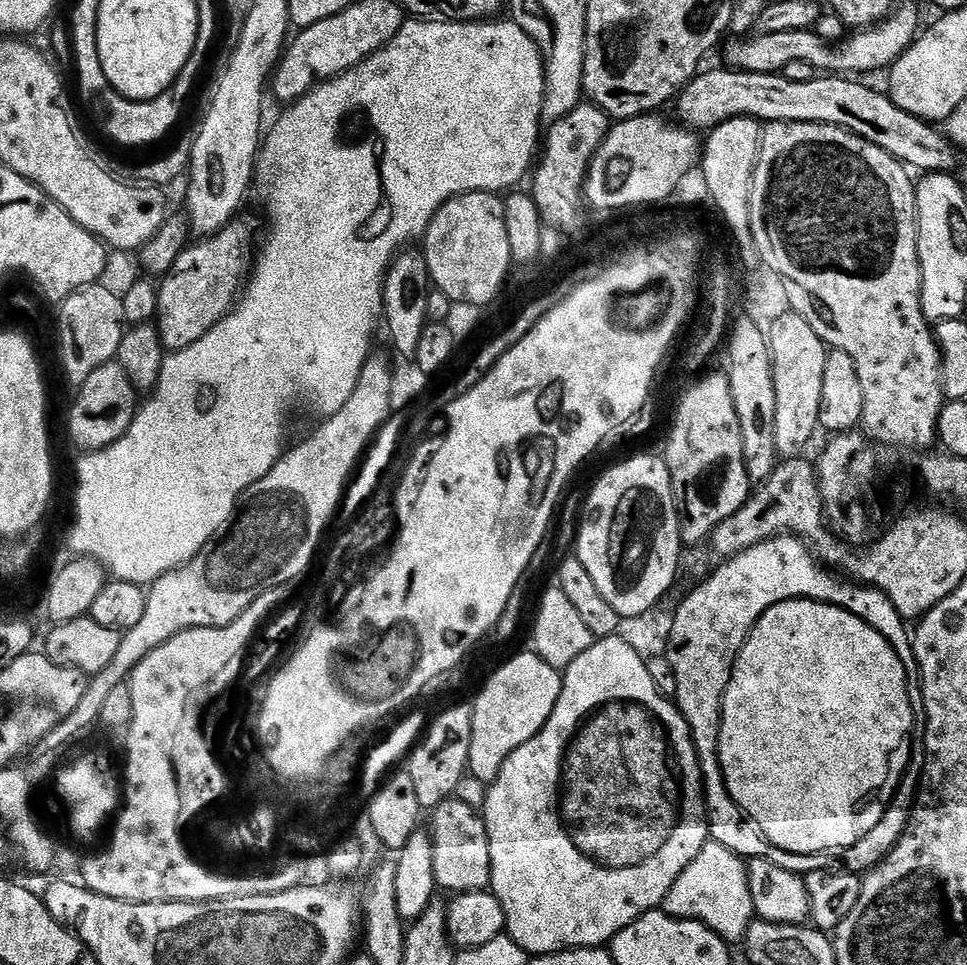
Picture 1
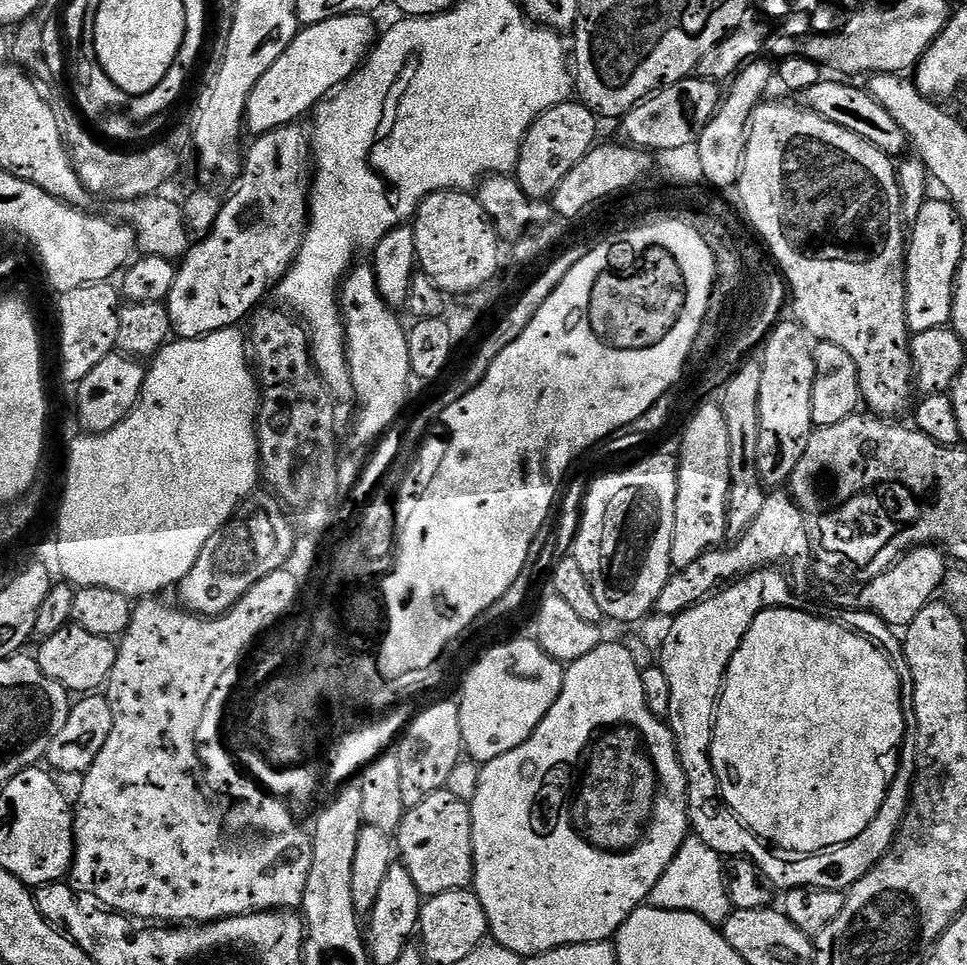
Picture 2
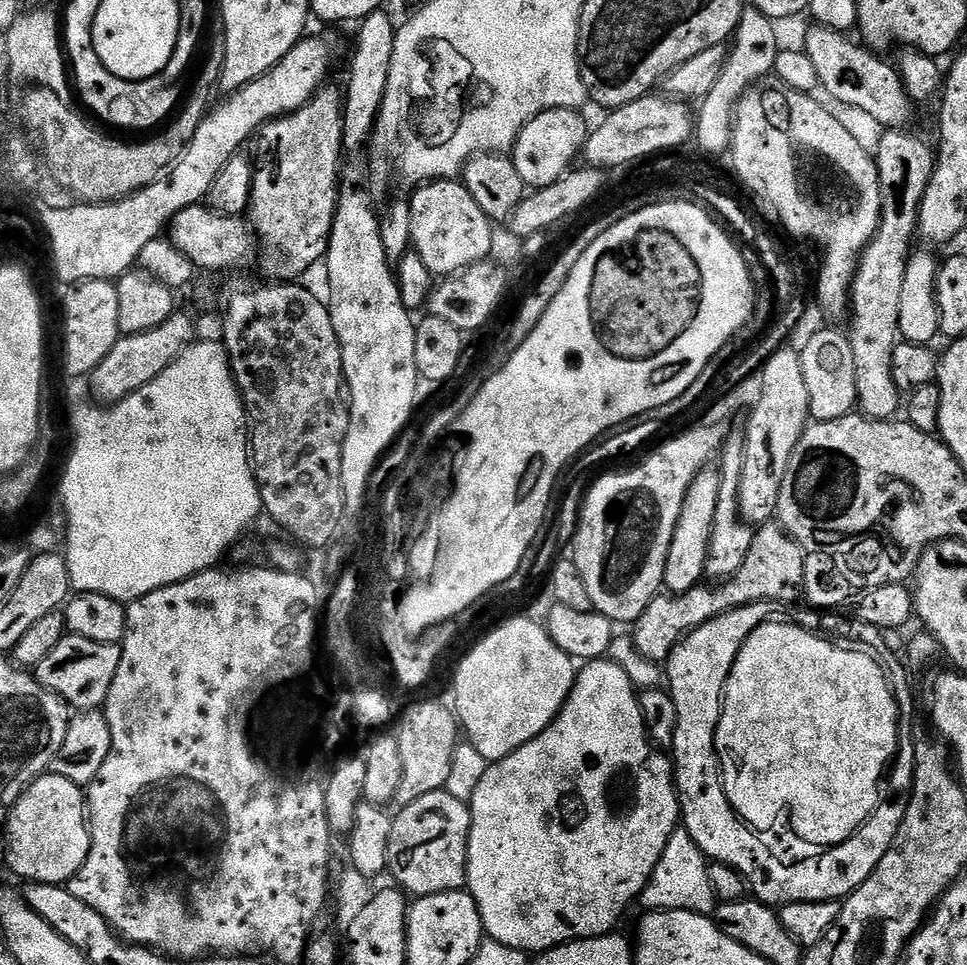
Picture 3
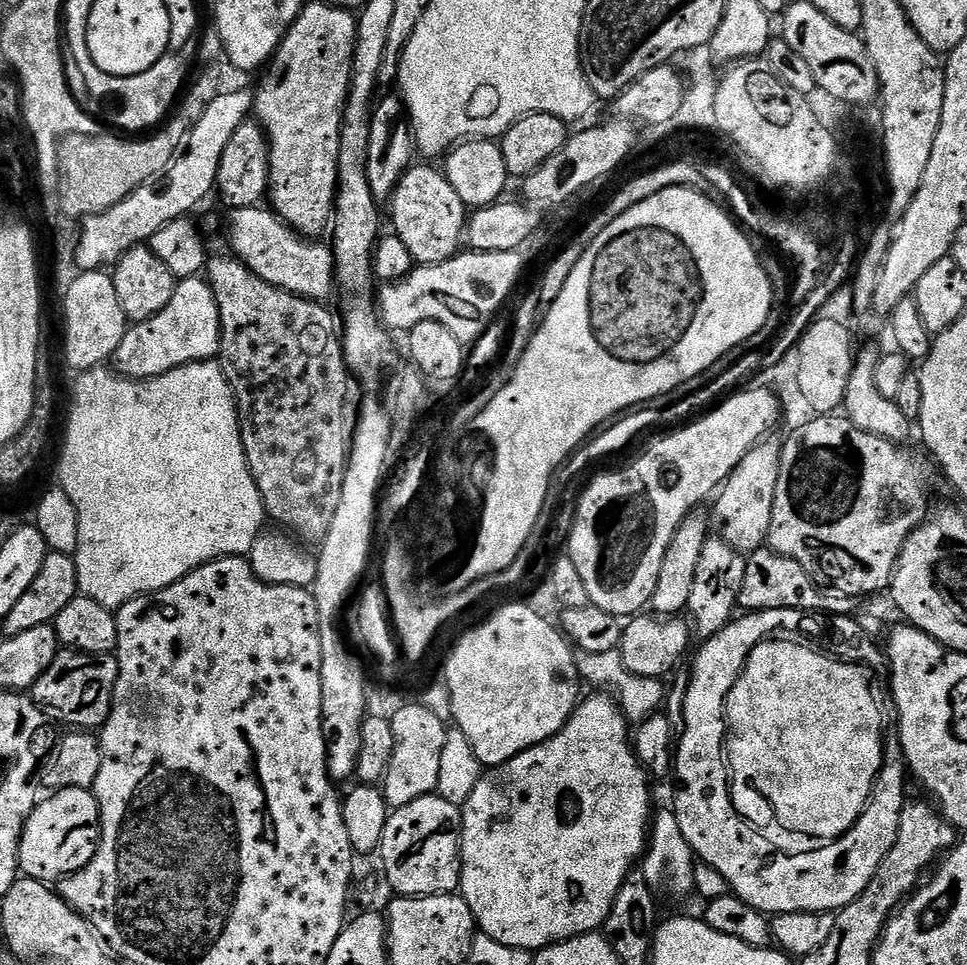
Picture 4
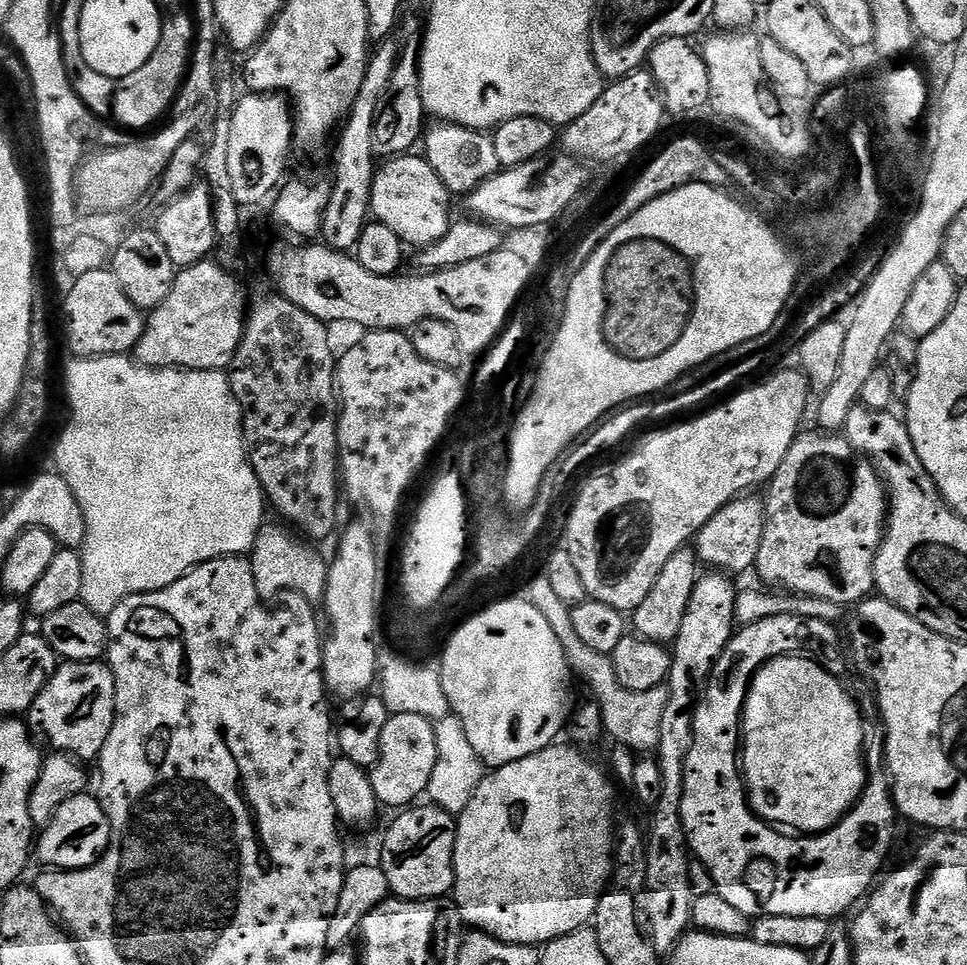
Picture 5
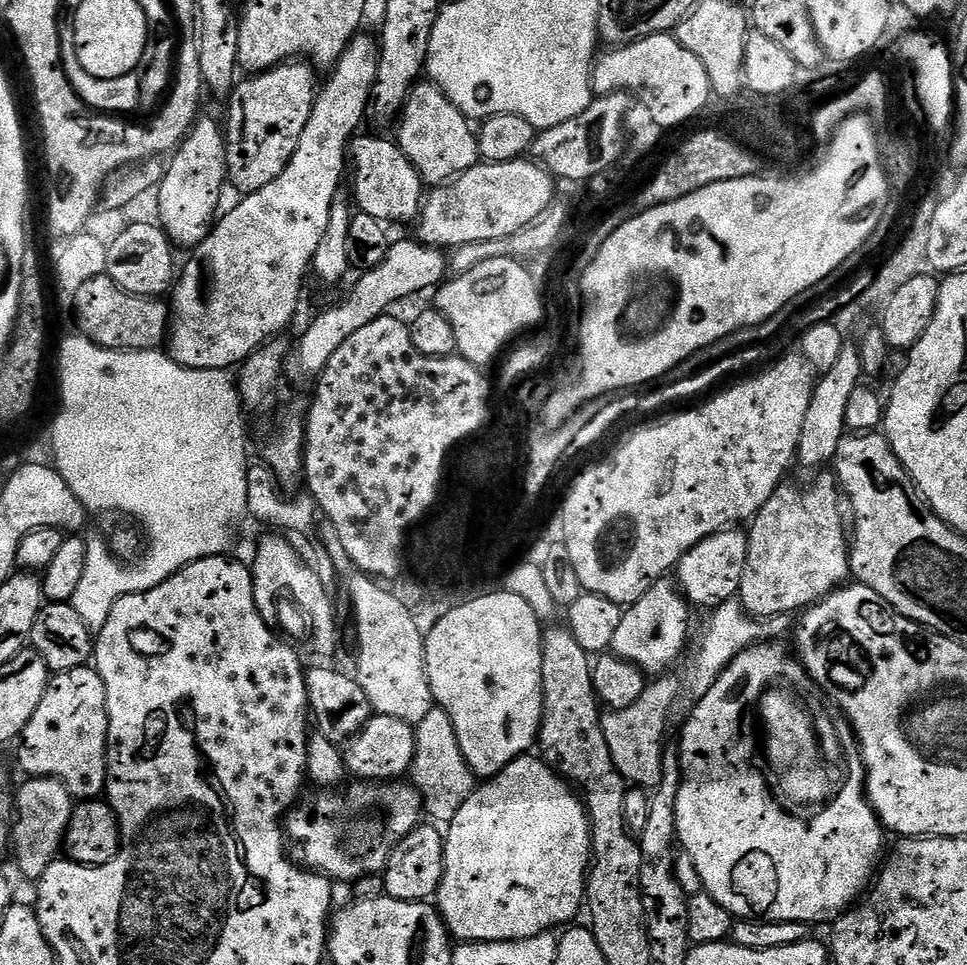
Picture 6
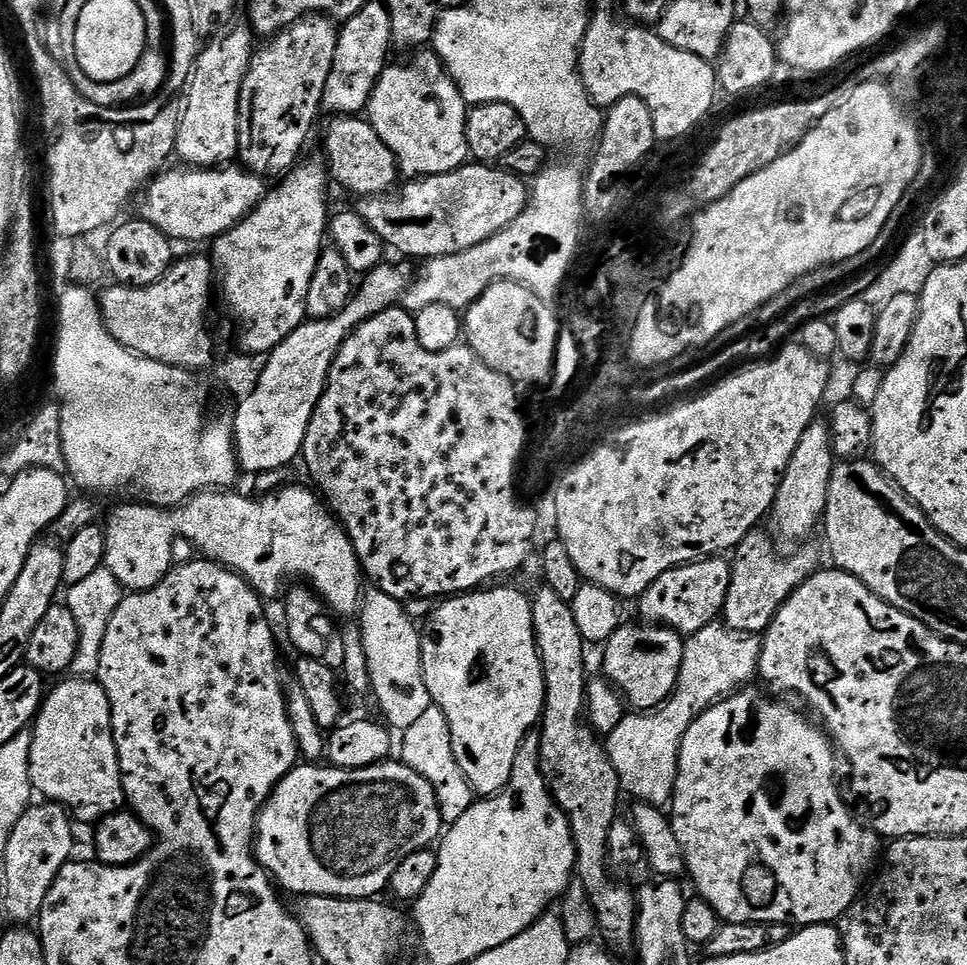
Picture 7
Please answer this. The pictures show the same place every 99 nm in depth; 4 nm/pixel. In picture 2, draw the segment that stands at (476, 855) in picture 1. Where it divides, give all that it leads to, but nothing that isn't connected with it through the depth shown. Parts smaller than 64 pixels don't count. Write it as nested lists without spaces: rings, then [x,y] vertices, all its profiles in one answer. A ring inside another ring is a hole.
[[[447,790],[430,794],[425,800],[418,802],[418,806],[407,809],[404,820],[395,833],[394,840],[398,845],[399,859],[410,876],[414,878],[414,884],[418,886],[421,897],[446,894],[450,890],[468,888],[473,883],[472,810],[468,802],[456,798]]]

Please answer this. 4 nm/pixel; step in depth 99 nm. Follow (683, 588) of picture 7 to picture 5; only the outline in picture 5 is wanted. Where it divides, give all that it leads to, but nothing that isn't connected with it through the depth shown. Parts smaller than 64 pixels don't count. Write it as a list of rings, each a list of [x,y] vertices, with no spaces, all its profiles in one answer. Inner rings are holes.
[[[745,494],[731,500],[702,530],[694,537],[694,551],[701,565],[709,564],[709,569],[720,574],[737,574],[755,565],[758,546],[762,546],[764,529],[764,500],[756,494]]]

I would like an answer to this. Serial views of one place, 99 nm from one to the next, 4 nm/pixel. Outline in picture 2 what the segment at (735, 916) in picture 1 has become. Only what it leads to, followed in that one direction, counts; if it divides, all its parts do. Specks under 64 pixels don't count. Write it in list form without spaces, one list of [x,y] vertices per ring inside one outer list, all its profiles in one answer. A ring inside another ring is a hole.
[[[695,834],[689,835],[667,867],[666,874],[658,880],[649,896],[649,903],[656,909],[696,913],[708,924],[723,925],[732,912],[725,872],[723,857]]]

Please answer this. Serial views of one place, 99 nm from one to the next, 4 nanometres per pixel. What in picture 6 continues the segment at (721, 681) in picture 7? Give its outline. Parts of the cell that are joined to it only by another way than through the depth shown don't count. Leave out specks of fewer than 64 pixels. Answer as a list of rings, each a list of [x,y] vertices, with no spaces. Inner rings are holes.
[[[733,598],[722,602],[717,608],[711,609],[708,620],[708,629],[700,636],[700,645],[696,648],[696,653],[692,656],[692,661],[688,664],[684,676],[688,679],[688,684],[692,687],[693,701],[701,700],[718,682],[718,678],[732,662],[742,654],[744,650],[757,642],[776,642],[784,635],[791,633],[794,628],[794,620],[791,615],[769,616],[761,618],[751,616],[745,608],[740,605],[739,599]],[[661,675],[656,682],[660,684],[653,683],[642,694],[642,698],[634,702],[634,706],[617,712],[608,710],[602,716],[606,746],[610,746],[610,758],[614,758],[614,766],[622,774],[624,781],[637,788],[652,790],[660,783],[668,719],[672,716],[672,707],[679,702],[680,695],[684,692],[683,682],[672,675]]]

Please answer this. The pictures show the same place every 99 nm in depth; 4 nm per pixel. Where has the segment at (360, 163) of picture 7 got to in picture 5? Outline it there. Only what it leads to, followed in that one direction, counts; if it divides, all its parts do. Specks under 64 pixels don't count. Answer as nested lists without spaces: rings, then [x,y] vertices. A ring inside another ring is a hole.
[[[405,154],[385,159],[372,179],[371,215],[375,223],[390,226],[405,246],[428,248],[447,234],[454,223],[448,187],[434,174],[434,166],[420,154]]]

